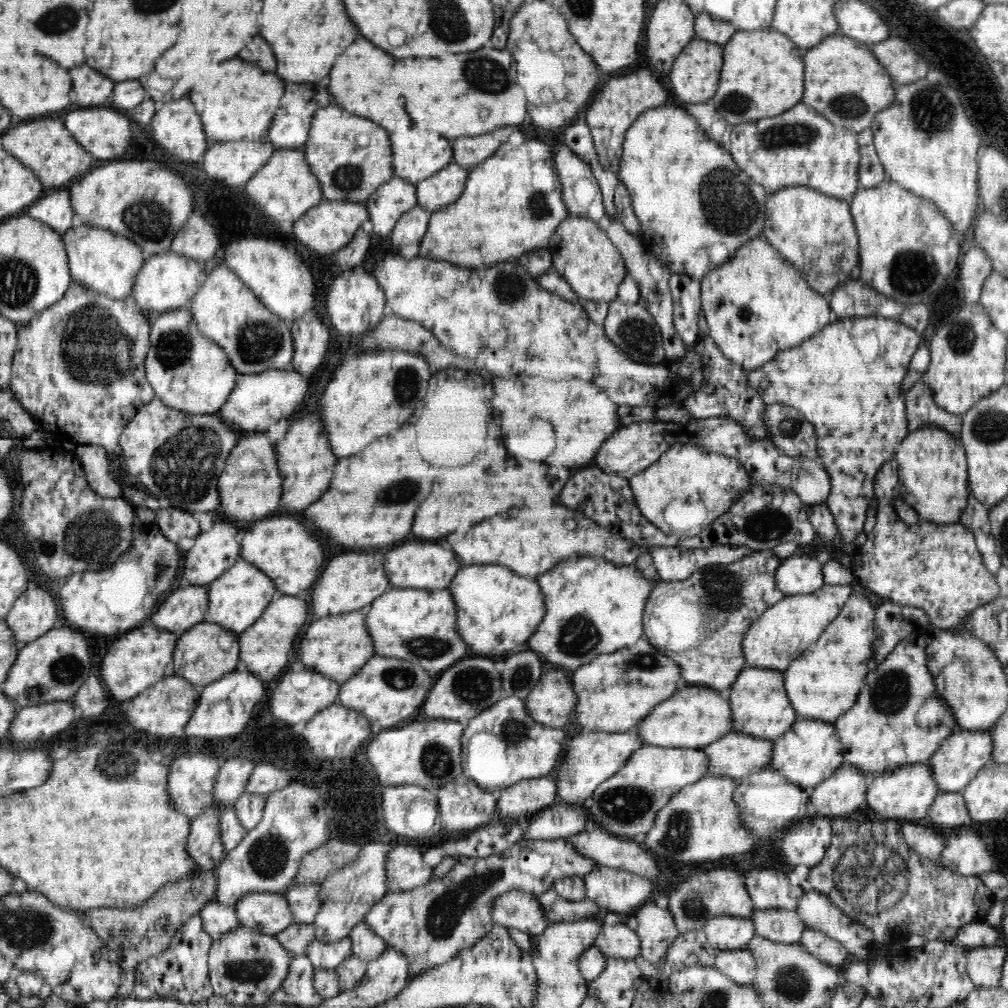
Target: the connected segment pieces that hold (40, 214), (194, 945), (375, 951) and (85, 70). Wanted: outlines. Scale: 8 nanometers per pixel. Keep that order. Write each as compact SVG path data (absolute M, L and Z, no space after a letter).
M60 190L60 192L57 191L38 199L30 205L27 215L49 225L60 235L77 223L69 191L66 190Z
M198 912L180 926L164 952L160 952L158 956L152 956L136 966L133 996L142 1000L174 998L184 1004L196 1004L214 996L215 992L210 984L209 967L207 966L212 941L211 936L203 929L200 912Z
M360 921L349 934L352 943L352 955L356 955L366 963L376 960L389 944L378 935L364 921Z
M86 64L70 70L72 92L76 94L76 102L80 106L98 106L110 102L113 86L108 78L94 72Z

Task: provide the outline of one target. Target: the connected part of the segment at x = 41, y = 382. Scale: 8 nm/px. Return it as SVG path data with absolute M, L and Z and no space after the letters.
M74 280L60 302L45 308L32 321L19 325L8 387L30 413L40 431L75 445L101 446L109 460L113 460L121 454L119 438L124 428L135 418L136 410L152 402L155 397L154 389L144 380L144 358L149 352L151 321L152 317L140 311L132 296L121 300L111 299L84 289Z

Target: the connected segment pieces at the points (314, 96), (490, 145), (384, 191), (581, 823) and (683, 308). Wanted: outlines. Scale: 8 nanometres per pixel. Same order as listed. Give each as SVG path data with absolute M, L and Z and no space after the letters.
M286 83L284 85L284 94L281 96L279 107L273 116L266 139L272 143L275 149L304 148L315 112L319 108L327 107L331 104L333 104L332 96L328 94L326 86Z
M522 125L496 128L494 132L482 136L458 137L452 144L451 162L471 168L492 156L500 145L508 141L514 131L520 131Z
M394 175L367 198L366 205L373 233L389 236L398 219L417 205L416 187Z
M556 803L540 811L528 824L524 839L554 841L581 833L587 824L583 807Z
M672 273L669 288L674 306L674 328L685 344L692 347L700 333L701 280L684 273Z

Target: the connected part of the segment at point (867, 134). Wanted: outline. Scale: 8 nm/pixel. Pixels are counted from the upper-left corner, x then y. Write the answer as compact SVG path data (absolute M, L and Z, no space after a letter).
M871 128L859 132L857 141L859 144L859 171L858 184L860 188L872 188L887 180L887 174L883 169L883 164L877 155L875 144L873 143L873 132Z

